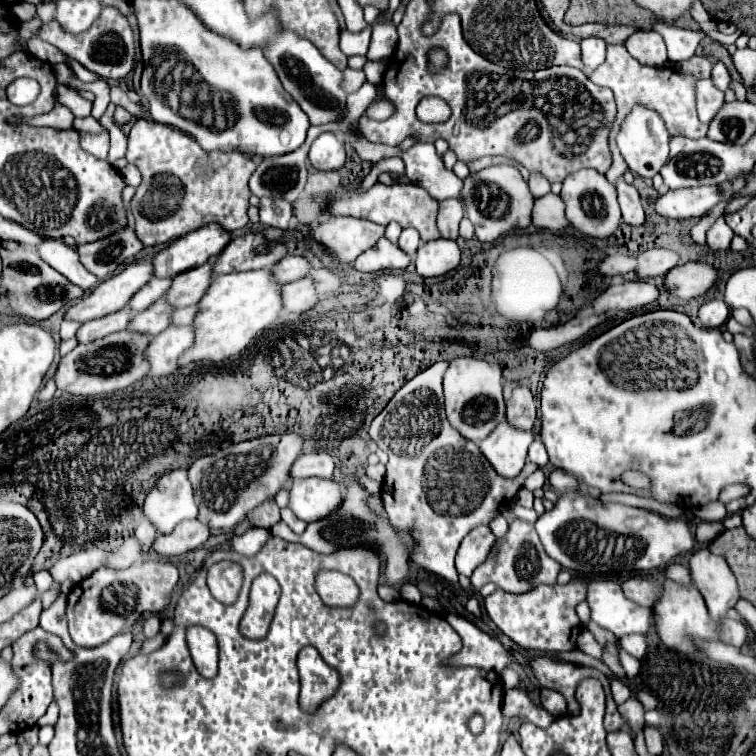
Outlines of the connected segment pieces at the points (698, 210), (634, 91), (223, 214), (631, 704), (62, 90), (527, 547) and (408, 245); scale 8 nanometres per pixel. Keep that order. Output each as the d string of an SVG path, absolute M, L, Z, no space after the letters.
M740 177L736 185L720 185L720 187L694 187L694 189L670 189L660 195L654 203L658 215L668 219L698 219L708 213L716 203L732 197L734 191L744 187L746 177Z
M608 45L608 55L606 55L606 61L596 69L592 71L590 79L596 83L596 85L602 85L602 87L610 87L614 91L614 97L616 97L616 105L618 105L618 115L616 115L616 125L612 127L612 133L610 133L610 147L612 147L612 167L608 169L606 173L606 179L610 183L616 183L626 171L626 163L620 155L620 151L616 151L616 145L614 145L614 139L620 131L620 125L622 121L626 119L626 115L632 111L632 107L636 105L644 105L652 111L656 111L664 123L666 123L666 129L672 137L676 135L682 135L682 137L690 137L690 139L700 139L700 137L706 137L706 125L698 121L696 117L696 103L694 103L694 85L696 81L692 81L692 77L682 77L676 69L672 67L646 67L646 65L640 65L626 49L624 45Z
M150 117L138 119L130 133L128 133L128 147L126 147L128 163L136 165L142 173L142 183L136 189L136 195L130 203L130 211L136 219L136 235L144 245L162 245L170 243L190 231L196 231L208 223L218 223L224 231L242 229L248 223L248 179L256 169L256 163L244 157L240 151L212 151L204 153L192 137L180 133L172 127L152 121Z
M630 697L626 703L618 705L618 711L628 721L630 729L634 733L640 733L640 729L644 727L644 707L634 697Z
M64 85L56 87L56 99L62 105L66 105L74 113L74 117L88 117L90 111L92 111L92 101L82 99L76 91L72 91L72 89L64 87Z
M514 519L510 523L510 527L508 527L508 533L502 539L498 539L496 555L488 557L488 561L484 565L476 567L474 573L472 573L472 577L470 577L470 581L472 581L472 587L476 591L482 585L486 585L488 581L494 581L500 589L504 589L508 593L526 593L526 591L534 589L536 585L540 585L540 583L554 585L560 569L562 567L552 557L546 555L542 543L538 539L538 533L536 533L534 525L526 523L522 519Z
M404 229L400 239L398 239L398 247L402 251L406 251L408 255L414 255L418 245L420 245L420 235L416 233L416 229Z

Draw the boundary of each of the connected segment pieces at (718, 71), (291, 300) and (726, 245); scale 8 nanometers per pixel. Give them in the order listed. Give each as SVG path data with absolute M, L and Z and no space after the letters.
M718 61L718 63L714 63L710 79L712 79L712 83L714 83L720 91L726 91L726 89L728 89L728 83L730 83L730 73L728 73L728 69L724 67L724 63L720 63L720 61Z
M302 277L298 281L286 283L280 289L282 295L282 303L284 303L284 311L288 313L302 313L308 311L316 305L316 291L314 291L314 283L310 277Z
M720 217L712 229L708 231L708 247L712 251L728 251L730 249L730 241L732 241L734 233L728 229L728 225L724 223L724 219Z

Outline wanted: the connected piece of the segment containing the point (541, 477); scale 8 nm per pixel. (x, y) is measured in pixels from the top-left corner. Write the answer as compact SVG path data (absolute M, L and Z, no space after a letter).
M536 469L528 479L526 479L526 489L530 489L530 491L534 491L534 489L538 489L538 487L544 487L544 481L546 481L546 475L544 475L544 471L542 469Z

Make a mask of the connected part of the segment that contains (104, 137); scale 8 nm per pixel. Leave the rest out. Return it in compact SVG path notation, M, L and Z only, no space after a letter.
M80 133L80 145L84 151L92 153L98 159L106 159L108 155L108 133L100 133L100 135L90 135L90 133Z

